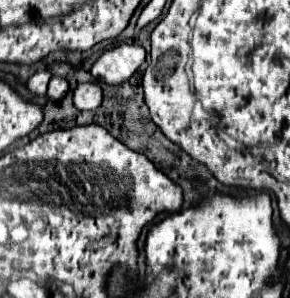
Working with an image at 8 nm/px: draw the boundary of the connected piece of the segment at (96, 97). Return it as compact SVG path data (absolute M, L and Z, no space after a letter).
M78 84L72 92L72 100L78 110L96 110L102 102L102 90L98 84Z

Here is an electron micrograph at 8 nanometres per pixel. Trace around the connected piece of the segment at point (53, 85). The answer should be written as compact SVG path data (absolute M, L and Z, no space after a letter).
M52 78L50 84L48 84L48 92L46 94L48 94L50 100L58 102L58 100L62 100L66 96L66 92L68 92L68 82L64 78Z

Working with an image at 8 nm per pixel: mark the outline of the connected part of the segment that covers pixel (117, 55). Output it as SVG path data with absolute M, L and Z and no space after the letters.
M120 44L108 52L104 52L92 66L92 76L98 82L106 84L122 84L126 82L138 66L144 62L146 52L142 46L136 44Z

